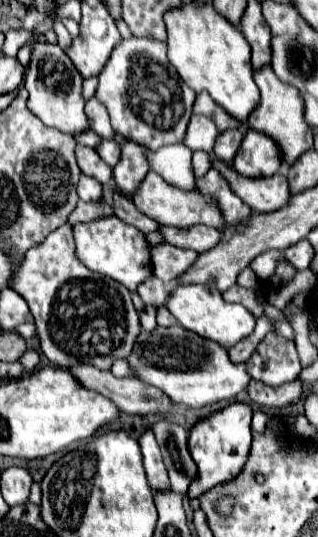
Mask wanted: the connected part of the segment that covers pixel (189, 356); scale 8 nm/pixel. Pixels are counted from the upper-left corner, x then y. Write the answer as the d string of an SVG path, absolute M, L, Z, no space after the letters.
M179 324L169 328L157 326L151 334L141 330L131 354L127 356L127 362L135 378L147 386L163 390L163 394L167 394L175 406L185 408L201 408L219 400L231 400L251 380L245 364L233 364L229 360L227 348L207 338L199 338L189 330L183 330Z

